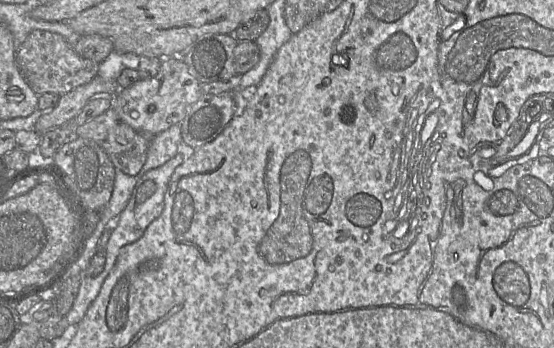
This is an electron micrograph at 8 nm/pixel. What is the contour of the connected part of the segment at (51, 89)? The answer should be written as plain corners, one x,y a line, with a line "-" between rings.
44,30
32,31
25,41
17,46
16,64
21,76
38,96
44,93
66,94
81,85
91,82
98,75
99,70
99,63
78,55
73,46
63,36

